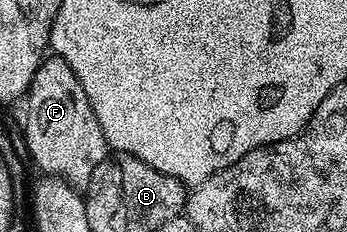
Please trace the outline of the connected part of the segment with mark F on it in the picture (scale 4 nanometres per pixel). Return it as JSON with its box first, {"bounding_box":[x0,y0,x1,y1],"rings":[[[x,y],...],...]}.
{"bounding_box":[23,56,109,188],"rings":[[[58,56],[44,57],[33,76],[26,102],[27,131],[23,138],[27,141],[29,158],[31,153],[30,161],[35,161],[44,175],[58,176],[76,188],[86,187],[91,173],[104,165],[103,157],[109,154],[109,147],[97,116],[93,116],[89,96],[85,96],[85,88],[81,88],[81,80],[77,80],[73,68]]]}

